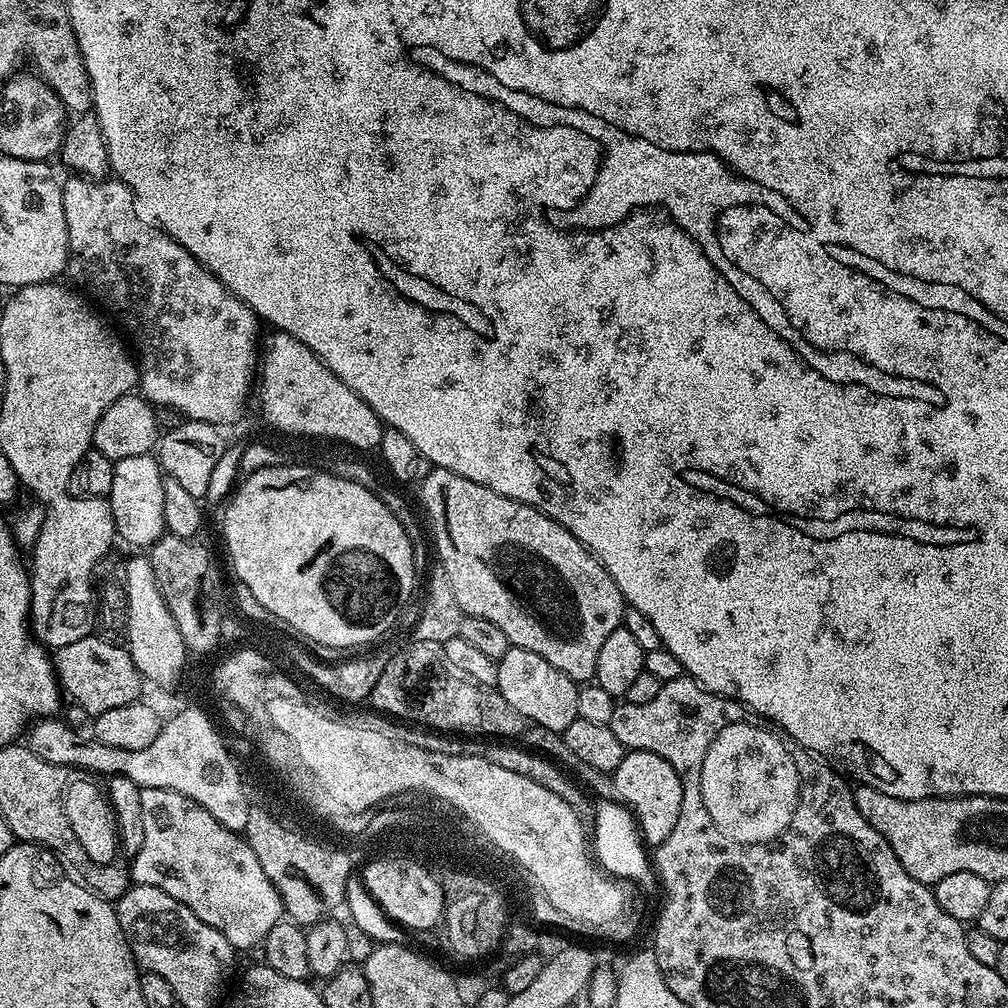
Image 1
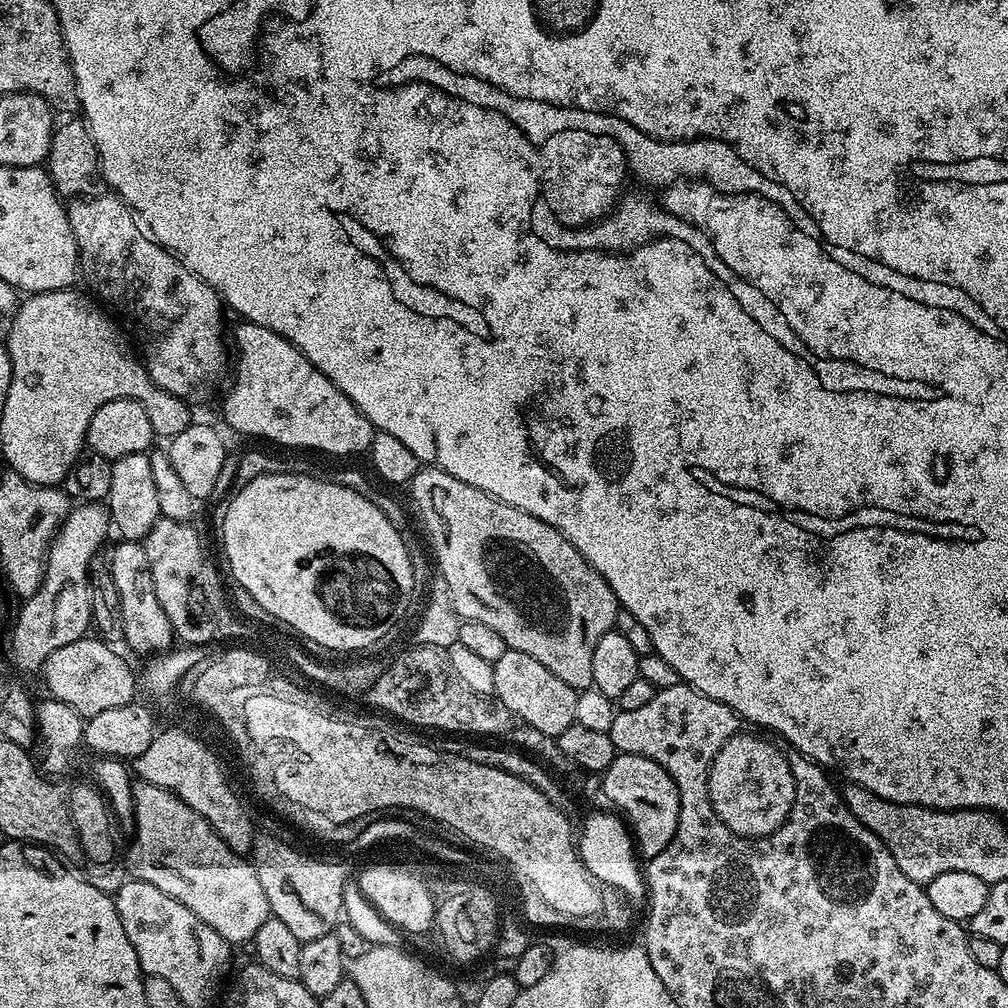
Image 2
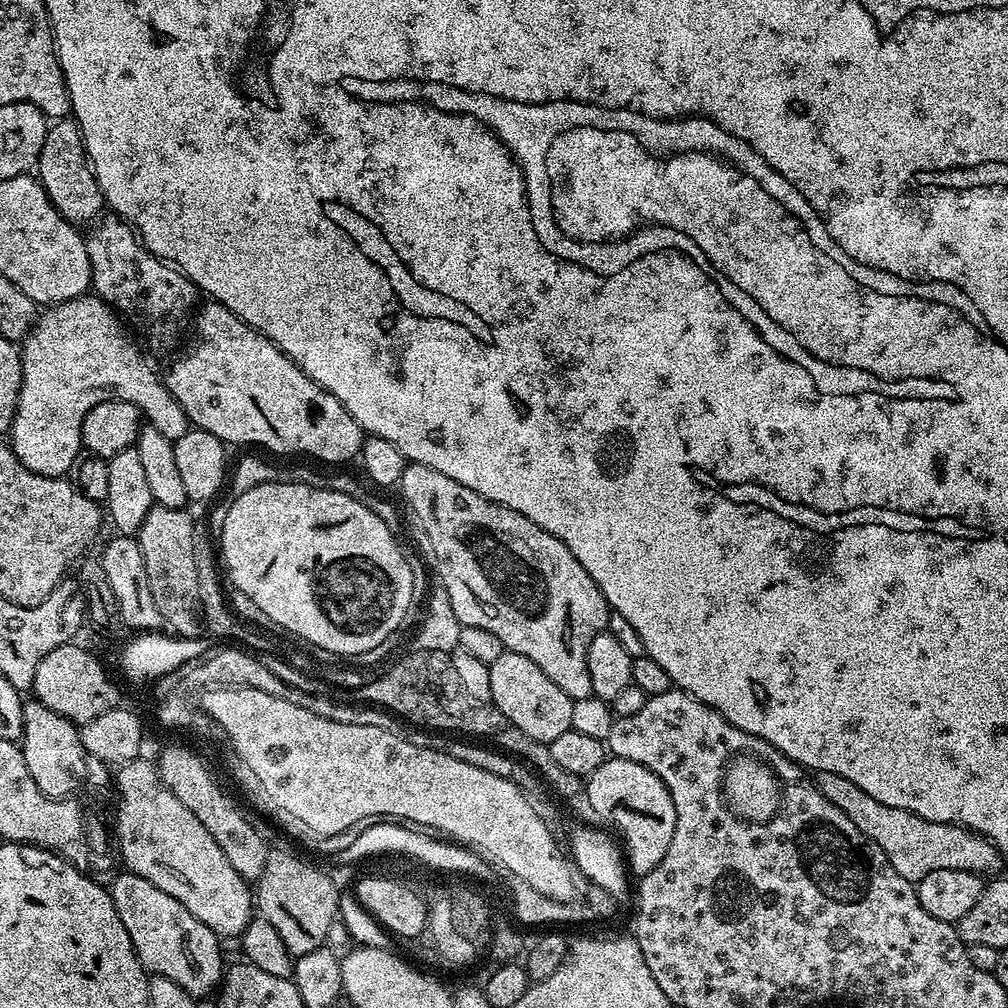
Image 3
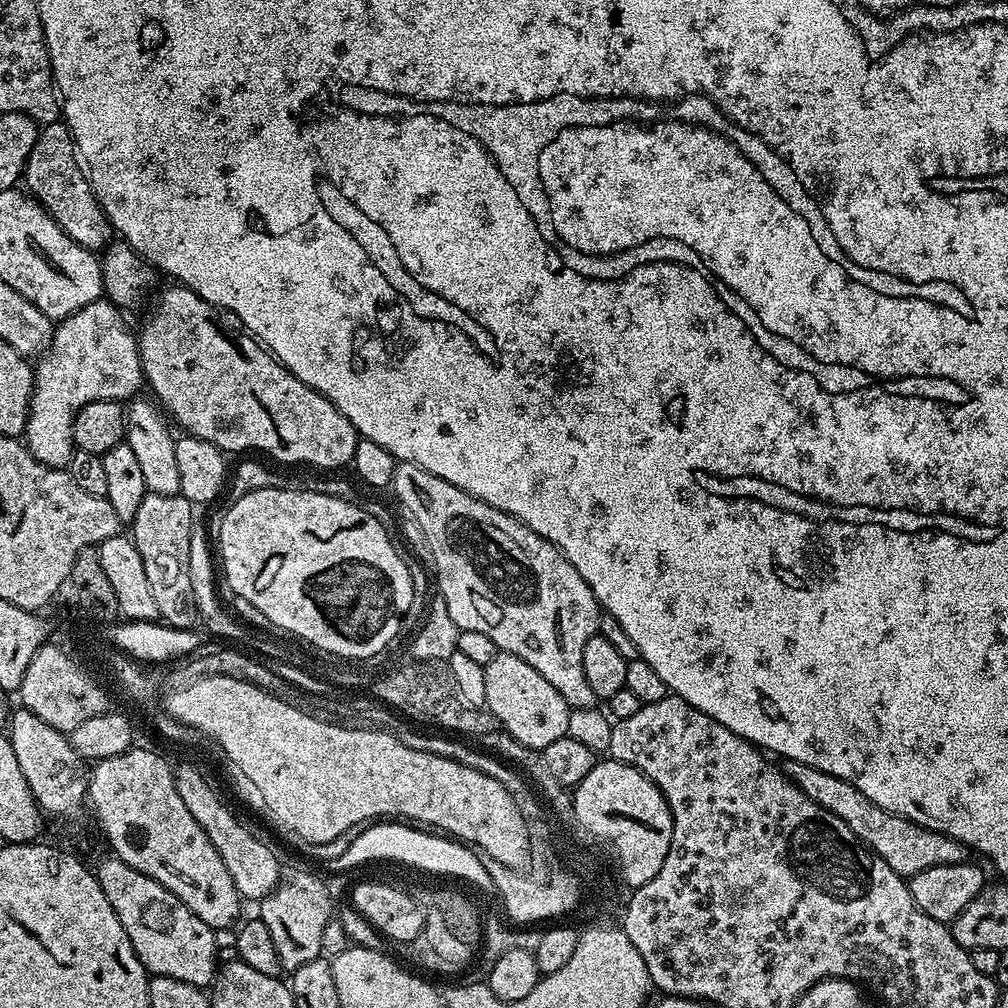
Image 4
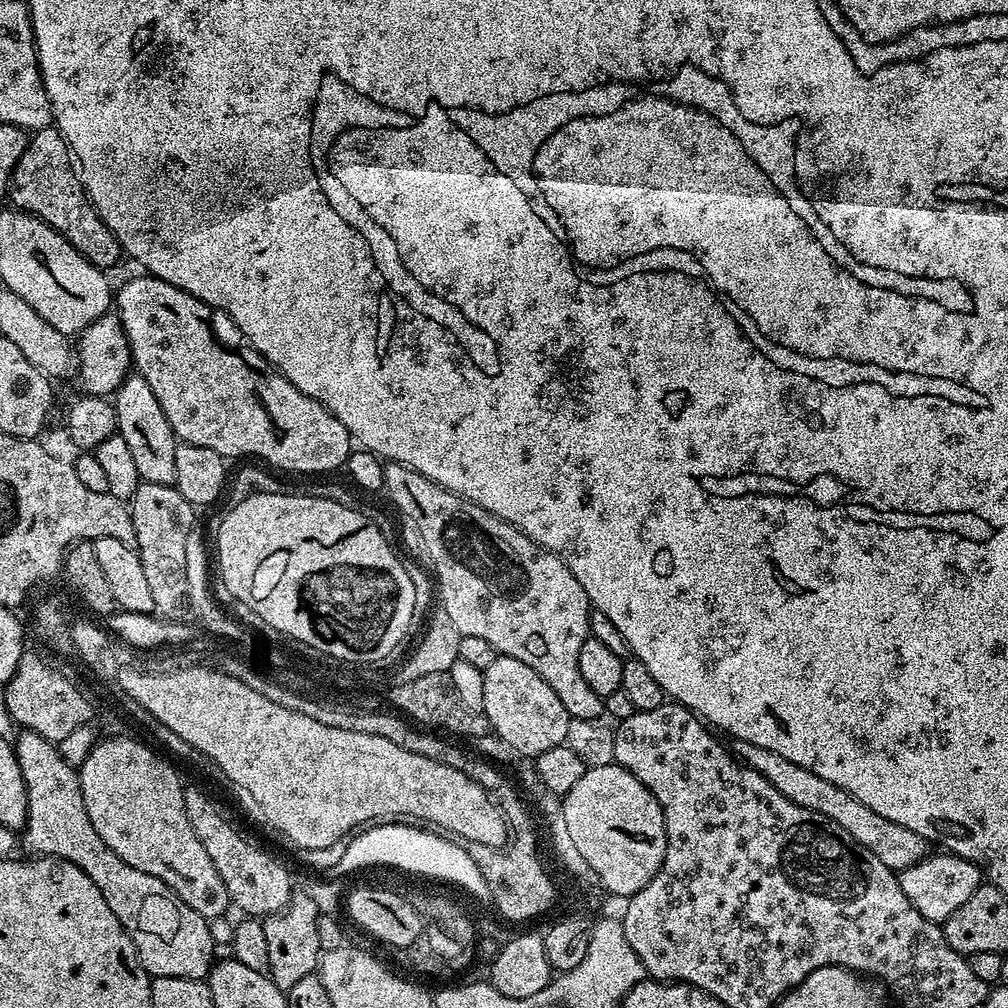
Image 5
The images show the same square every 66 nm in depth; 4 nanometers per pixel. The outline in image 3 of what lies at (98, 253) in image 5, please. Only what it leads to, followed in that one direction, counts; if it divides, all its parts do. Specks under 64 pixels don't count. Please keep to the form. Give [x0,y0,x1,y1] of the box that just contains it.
[34,119,105,226]

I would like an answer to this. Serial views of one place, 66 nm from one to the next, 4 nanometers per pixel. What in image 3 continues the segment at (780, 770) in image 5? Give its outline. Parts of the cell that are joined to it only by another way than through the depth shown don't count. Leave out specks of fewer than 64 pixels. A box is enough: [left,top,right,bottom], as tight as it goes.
[814,772,1002,882]

